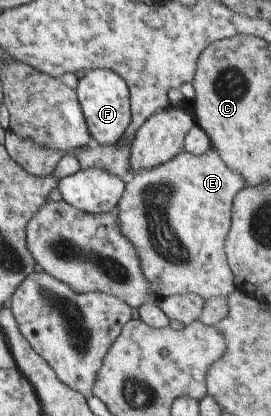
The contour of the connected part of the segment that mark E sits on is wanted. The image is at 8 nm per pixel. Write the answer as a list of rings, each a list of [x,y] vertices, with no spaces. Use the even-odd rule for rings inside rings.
[[[212,147],[198,157],[182,151],[158,167],[138,171],[125,184],[126,191],[117,205],[120,233],[134,245],[140,269],[158,298],[194,294],[205,302],[212,297],[227,297],[236,289],[235,274],[226,261],[224,241],[230,231],[234,197],[245,185],[244,177],[232,171]]]

